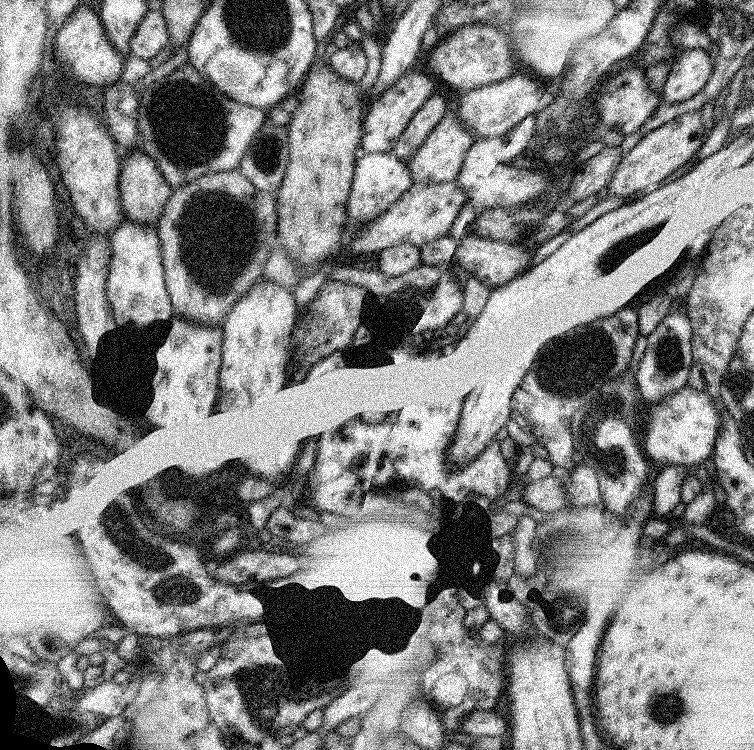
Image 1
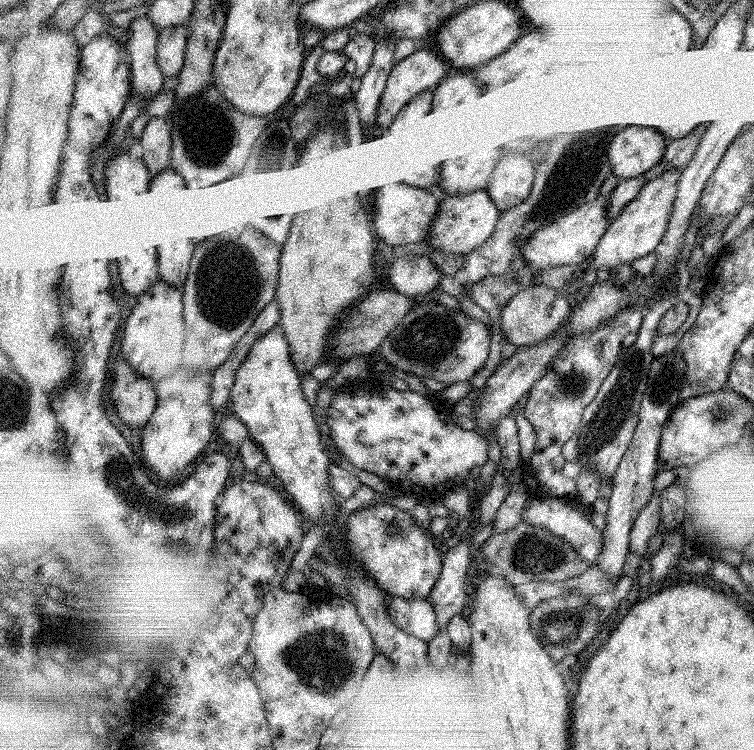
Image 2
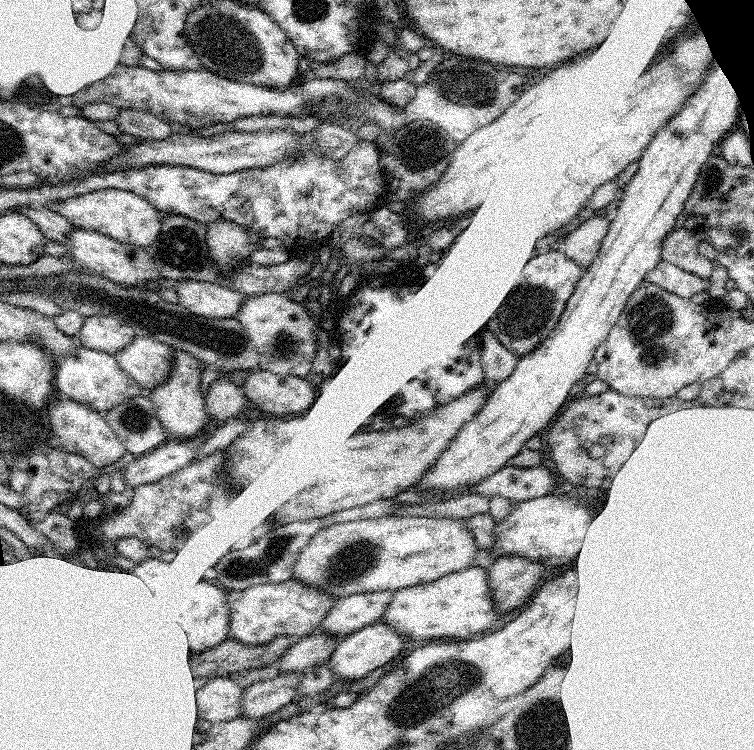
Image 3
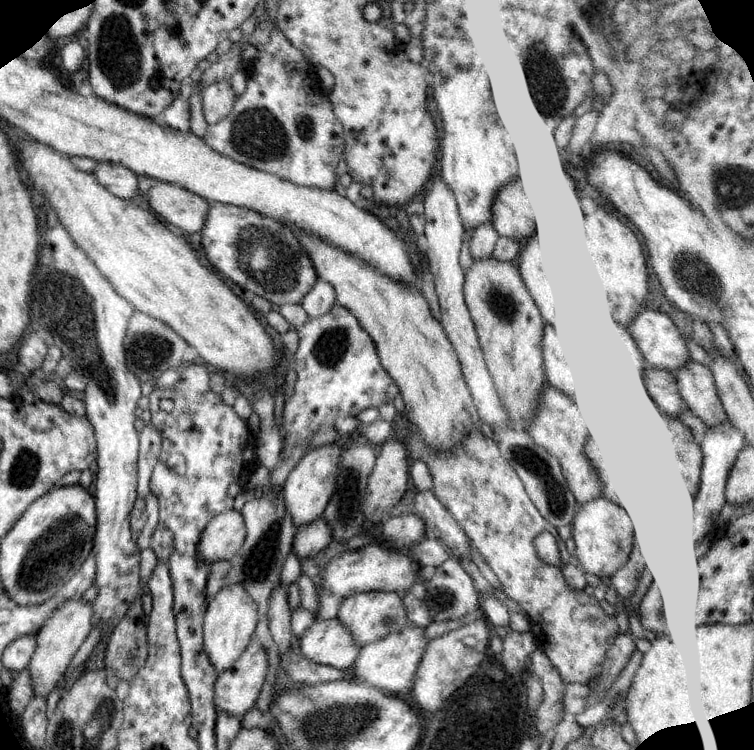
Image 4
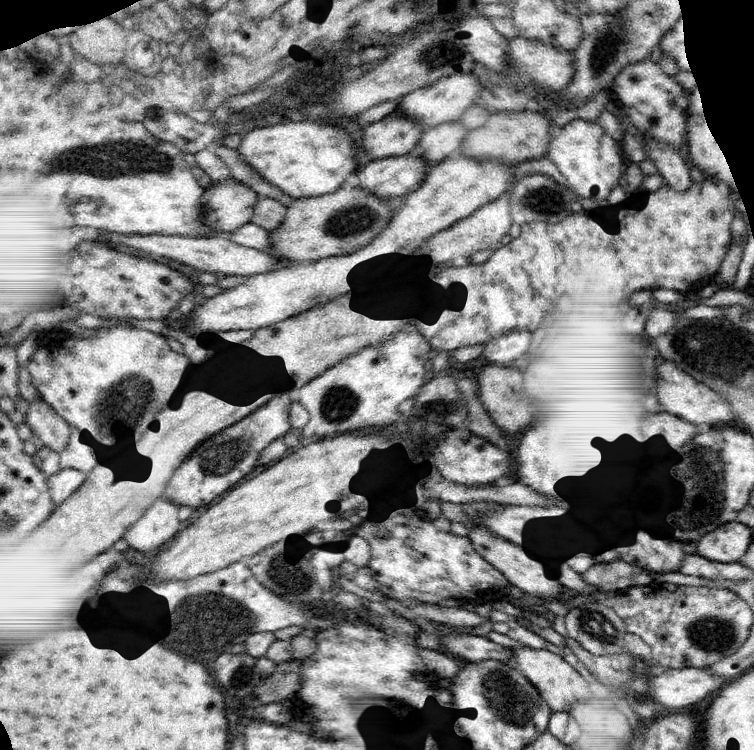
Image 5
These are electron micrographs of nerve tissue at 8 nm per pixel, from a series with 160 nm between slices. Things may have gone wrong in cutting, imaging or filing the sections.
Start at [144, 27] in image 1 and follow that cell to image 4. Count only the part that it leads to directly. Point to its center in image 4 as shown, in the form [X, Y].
[748, 478]

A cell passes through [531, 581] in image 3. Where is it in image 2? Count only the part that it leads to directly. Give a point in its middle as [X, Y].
[137, 396]

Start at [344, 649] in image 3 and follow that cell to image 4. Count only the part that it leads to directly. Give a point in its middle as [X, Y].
[662, 347]

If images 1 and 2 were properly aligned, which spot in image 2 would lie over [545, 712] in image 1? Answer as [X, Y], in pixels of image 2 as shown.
[525, 734]

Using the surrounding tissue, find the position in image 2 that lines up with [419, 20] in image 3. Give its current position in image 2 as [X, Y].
[673, 604]

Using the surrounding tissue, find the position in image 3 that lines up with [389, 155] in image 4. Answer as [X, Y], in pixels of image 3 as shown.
[609, 435]

